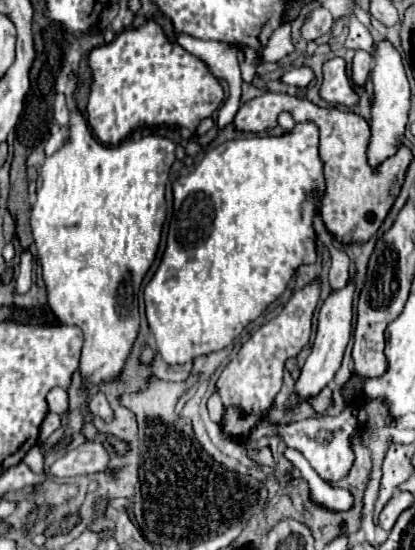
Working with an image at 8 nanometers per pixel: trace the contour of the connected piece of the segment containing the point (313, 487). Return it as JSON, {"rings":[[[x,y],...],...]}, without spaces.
{"rings":[[[286,448],[286,458],[300,470],[302,478],[308,482],[310,486],[310,500],[330,512],[346,512],[354,506],[354,496],[344,490],[344,488],[334,488],[328,482],[324,482],[322,478],[318,478],[318,474],[314,474],[314,470],[310,468],[310,464],[306,462],[306,458],[302,458],[302,454],[298,454],[296,450]]]}

